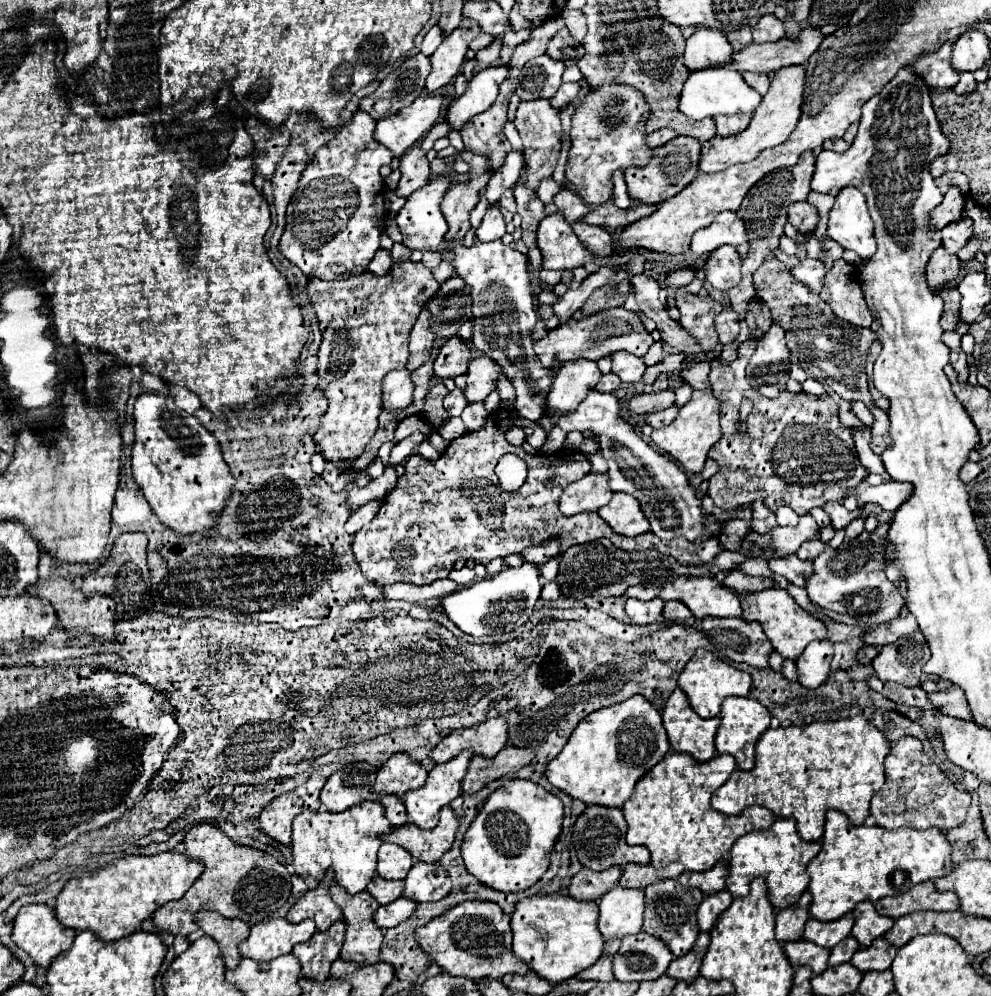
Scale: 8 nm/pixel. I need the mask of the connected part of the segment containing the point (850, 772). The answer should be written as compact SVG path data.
M862 714L846 720L812 722L806 726L768 728L756 744L756 766L748 772L734 770L726 784L712 796L712 808L722 814L740 814L746 806L758 804L772 810L776 816L794 818L798 834L808 840L820 840L824 832L824 816L828 810L840 810L854 826L860 826L870 810L872 796L884 784L884 756L890 752L890 742Z

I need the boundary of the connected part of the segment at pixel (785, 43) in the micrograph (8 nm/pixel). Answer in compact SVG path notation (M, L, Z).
M806 26L796 38L784 36L776 42L750 44L748 48L744 48L744 52L734 52L730 68L740 72L772 72L780 70L782 66L806 64L808 58L818 50L822 40L824 34L820 32L820 28Z

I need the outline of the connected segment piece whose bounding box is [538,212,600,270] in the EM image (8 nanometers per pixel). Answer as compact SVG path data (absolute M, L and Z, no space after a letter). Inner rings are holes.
M560 212L550 214L540 222L538 248L544 258L542 266L550 270L572 270L576 266L600 262L598 256L594 256L592 252L588 252L588 248L584 248L584 244L580 244L572 226Z

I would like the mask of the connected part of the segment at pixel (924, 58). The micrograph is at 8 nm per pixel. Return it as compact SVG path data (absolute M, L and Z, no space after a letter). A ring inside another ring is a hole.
M944 42L938 50L920 54L920 58L914 62L914 72L920 74L930 88L954 88L960 72L952 68L950 52L950 42Z

